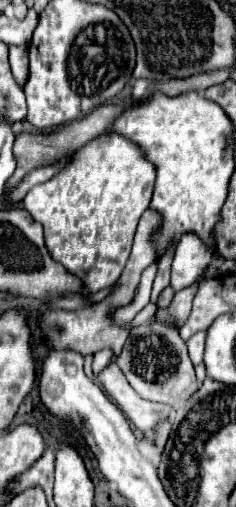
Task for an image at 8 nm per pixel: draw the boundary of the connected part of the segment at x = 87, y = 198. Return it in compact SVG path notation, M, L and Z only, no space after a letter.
M108 132L80 148L70 164L58 170L52 180L34 186L24 196L24 208L44 226L44 240L52 258L60 262L68 272L78 276L90 288L90 292L98 292L120 278L132 250L138 220L152 198L156 182L154 168L156 166L144 156L138 144L134 144L126 136L120 136L118 132Z

